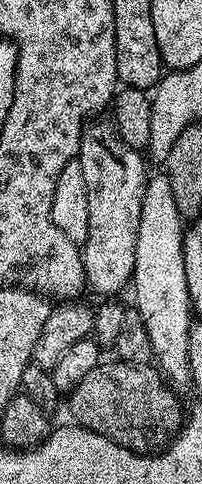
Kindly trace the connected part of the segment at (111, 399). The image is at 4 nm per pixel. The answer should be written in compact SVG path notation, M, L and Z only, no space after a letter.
M101 362L68 395L74 423L117 442L130 452L163 451L179 434L185 414L163 374L152 365Z

